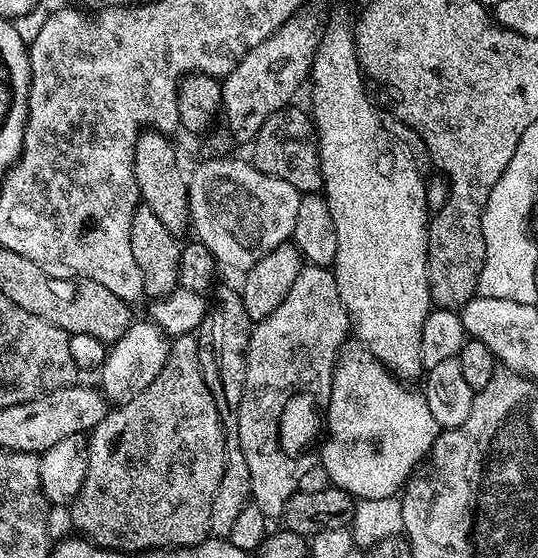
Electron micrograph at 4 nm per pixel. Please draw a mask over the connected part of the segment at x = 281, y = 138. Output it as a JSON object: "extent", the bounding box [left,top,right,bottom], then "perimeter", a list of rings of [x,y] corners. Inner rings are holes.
{"extent":[253,107,323,195],"perimeter":[[[288,107],[269,115],[253,142],[253,164],[265,175],[285,179],[301,195],[319,193],[323,177],[319,174],[319,142],[312,114],[306,108]]]}

